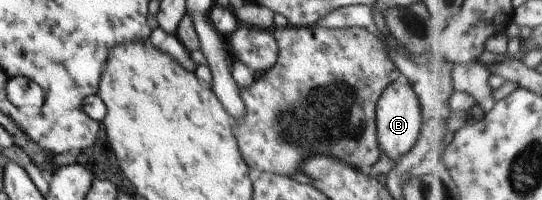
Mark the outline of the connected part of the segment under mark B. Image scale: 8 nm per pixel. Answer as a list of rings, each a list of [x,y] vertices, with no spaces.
[[[403,78],[394,81],[382,92],[376,106],[375,117],[382,156],[396,162],[414,147],[425,122],[414,87],[410,85],[410,81]]]

